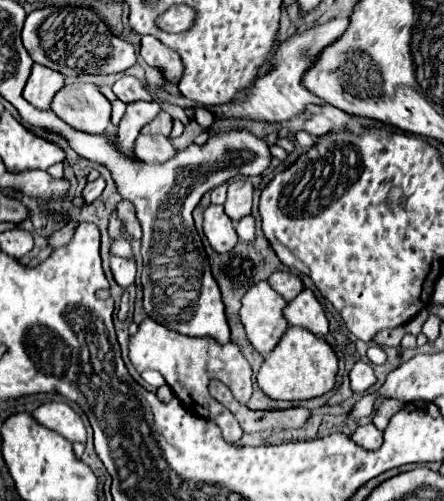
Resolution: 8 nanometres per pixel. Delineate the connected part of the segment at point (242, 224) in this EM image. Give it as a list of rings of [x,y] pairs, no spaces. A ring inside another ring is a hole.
[[[248,215],[248,217],[240,219],[236,223],[236,231],[238,231],[240,241],[252,241],[252,239],[256,239],[256,223],[254,223],[254,217]]]

